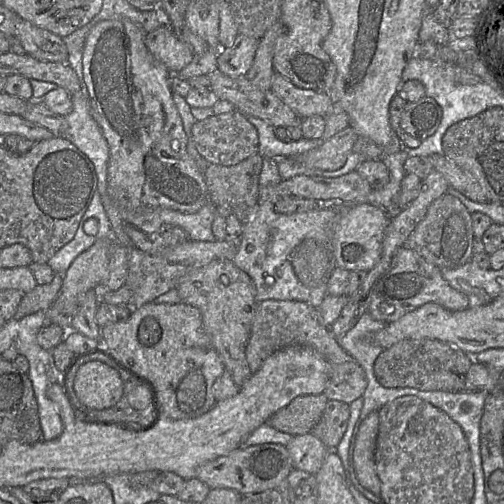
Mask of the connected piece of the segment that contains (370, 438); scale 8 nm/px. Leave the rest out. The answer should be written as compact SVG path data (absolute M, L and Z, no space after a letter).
M372 411L360 423L353 452L353 467L360 484L380 497L381 482L376 472L375 449L379 411Z

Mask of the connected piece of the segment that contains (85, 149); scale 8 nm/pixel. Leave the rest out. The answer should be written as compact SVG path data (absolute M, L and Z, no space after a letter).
M81 93L74 94L72 95L72 104L72 111L63 117L64 131L61 135L90 159L97 176L97 192L106 194L108 143L90 113L87 98Z

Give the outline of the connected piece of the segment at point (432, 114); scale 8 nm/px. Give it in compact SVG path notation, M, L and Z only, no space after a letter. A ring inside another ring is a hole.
M424 96L417 102L407 103L400 119L404 133L424 141L433 135L442 118L442 109L431 97Z

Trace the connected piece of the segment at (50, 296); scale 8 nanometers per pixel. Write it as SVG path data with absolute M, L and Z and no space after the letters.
M54 274L51 283L37 285L32 291L23 294L13 319L19 320L38 311L46 311L55 300L62 286L63 275Z

